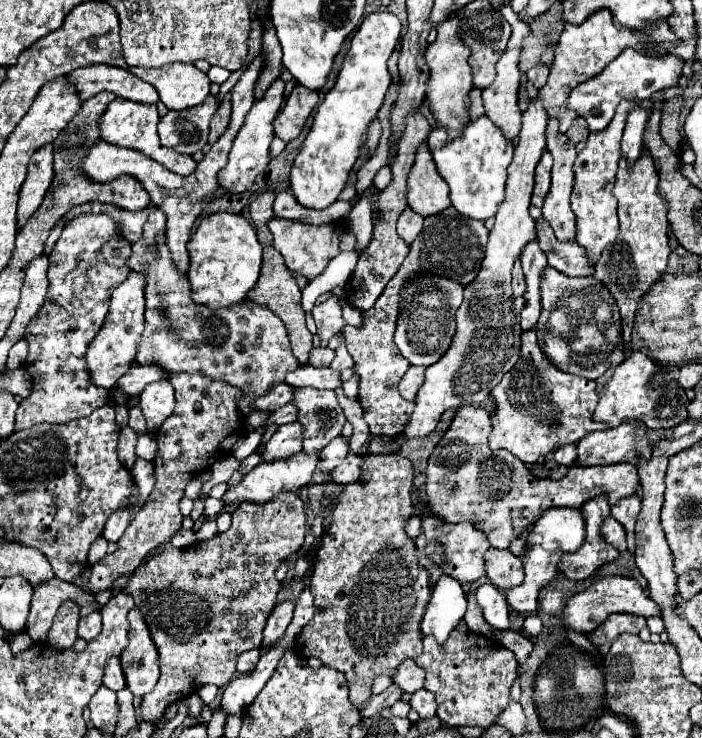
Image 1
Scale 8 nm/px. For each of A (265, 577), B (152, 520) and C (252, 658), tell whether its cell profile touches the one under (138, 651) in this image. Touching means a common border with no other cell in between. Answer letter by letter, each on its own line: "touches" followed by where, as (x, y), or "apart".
A: touches (155, 648)
B: apart
C: apart

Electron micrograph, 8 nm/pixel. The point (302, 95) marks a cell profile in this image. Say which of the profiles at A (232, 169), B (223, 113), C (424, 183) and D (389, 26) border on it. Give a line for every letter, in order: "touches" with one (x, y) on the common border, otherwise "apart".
A: touches (276, 116)
B: apart
C: apart
D: touches (314, 109)

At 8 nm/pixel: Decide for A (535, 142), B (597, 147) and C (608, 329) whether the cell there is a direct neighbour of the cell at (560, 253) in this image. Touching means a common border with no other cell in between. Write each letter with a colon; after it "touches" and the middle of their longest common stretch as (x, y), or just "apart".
A: touches (535, 229)
B: touches (585, 252)
C: touches (567, 273)

